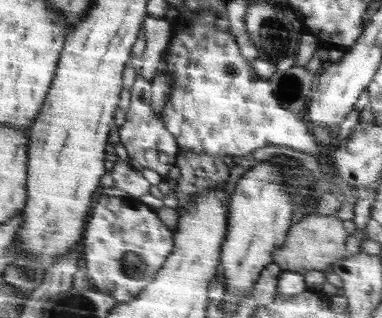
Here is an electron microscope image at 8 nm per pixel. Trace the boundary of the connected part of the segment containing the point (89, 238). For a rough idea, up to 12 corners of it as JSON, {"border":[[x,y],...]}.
{"border":[[101,194],[83,239],[88,277],[131,302],[174,250],[134,197]]}

